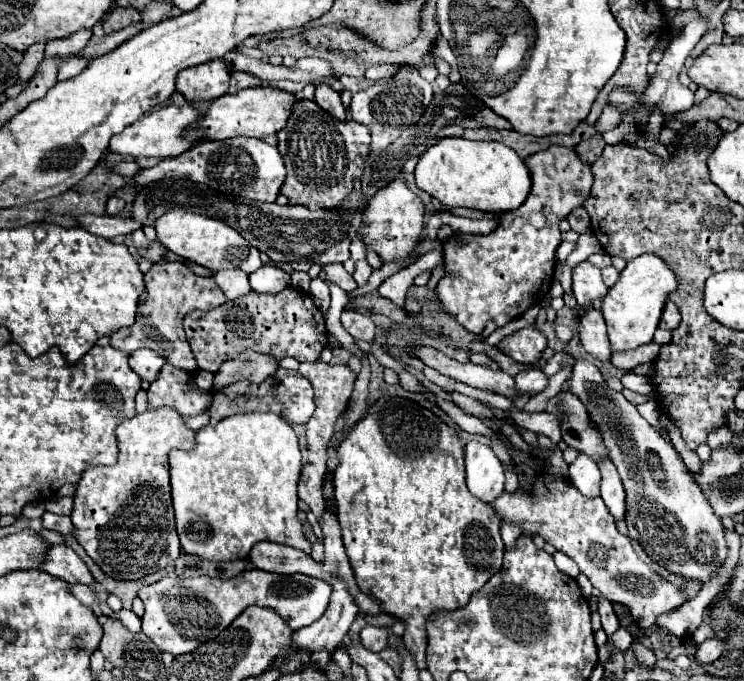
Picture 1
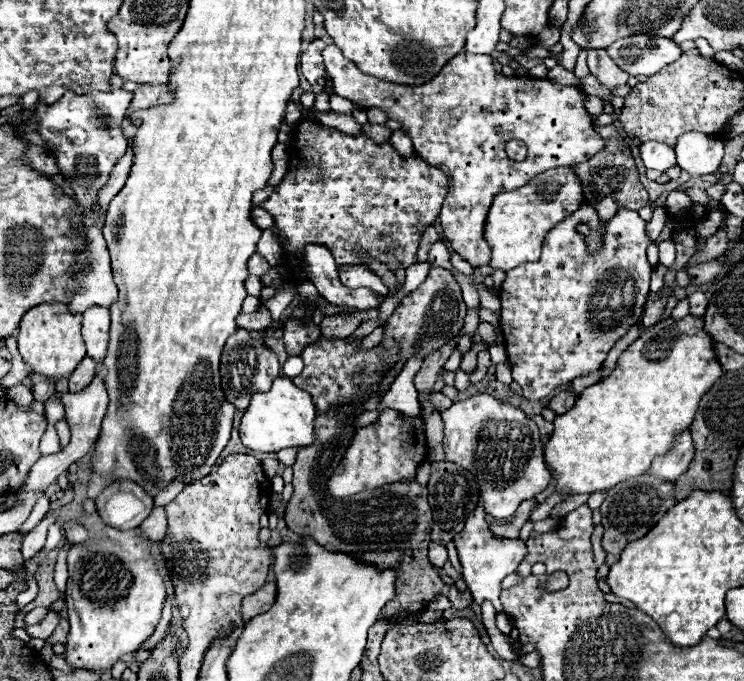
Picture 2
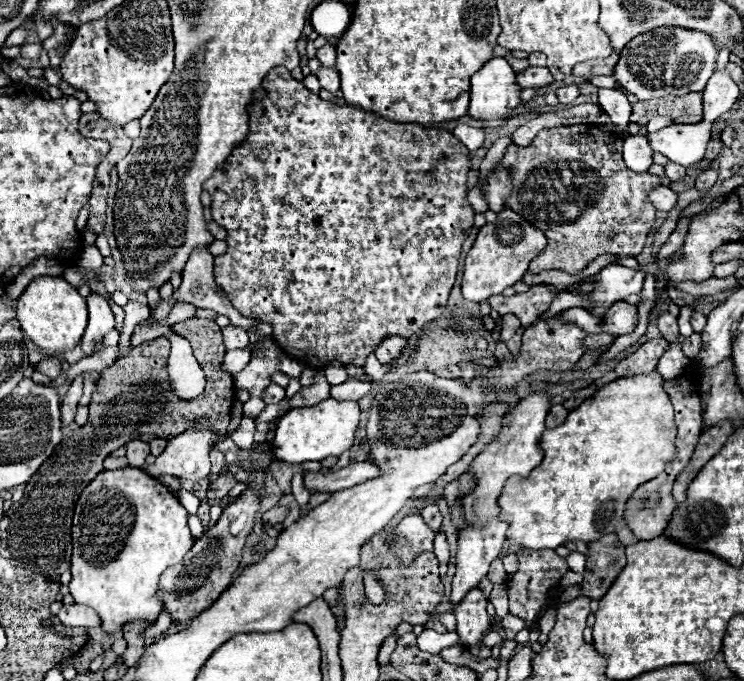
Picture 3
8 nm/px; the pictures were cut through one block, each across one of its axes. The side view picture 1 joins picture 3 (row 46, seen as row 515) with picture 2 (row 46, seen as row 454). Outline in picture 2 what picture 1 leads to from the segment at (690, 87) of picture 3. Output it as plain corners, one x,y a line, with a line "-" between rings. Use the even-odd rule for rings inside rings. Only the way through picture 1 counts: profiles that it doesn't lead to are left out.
634,34
608,46
612,60
630,76
652,76
682,56
680,46
662,36

